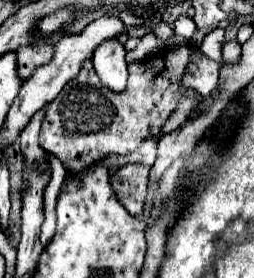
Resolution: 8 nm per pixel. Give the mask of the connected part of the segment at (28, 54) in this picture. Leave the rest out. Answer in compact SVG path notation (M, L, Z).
M45 43L41 47L37 47L37 45L23 45L23 47L19 47L17 57L19 57L19 75L23 79L27 79L33 73L35 67L51 61L53 45L51 43Z

